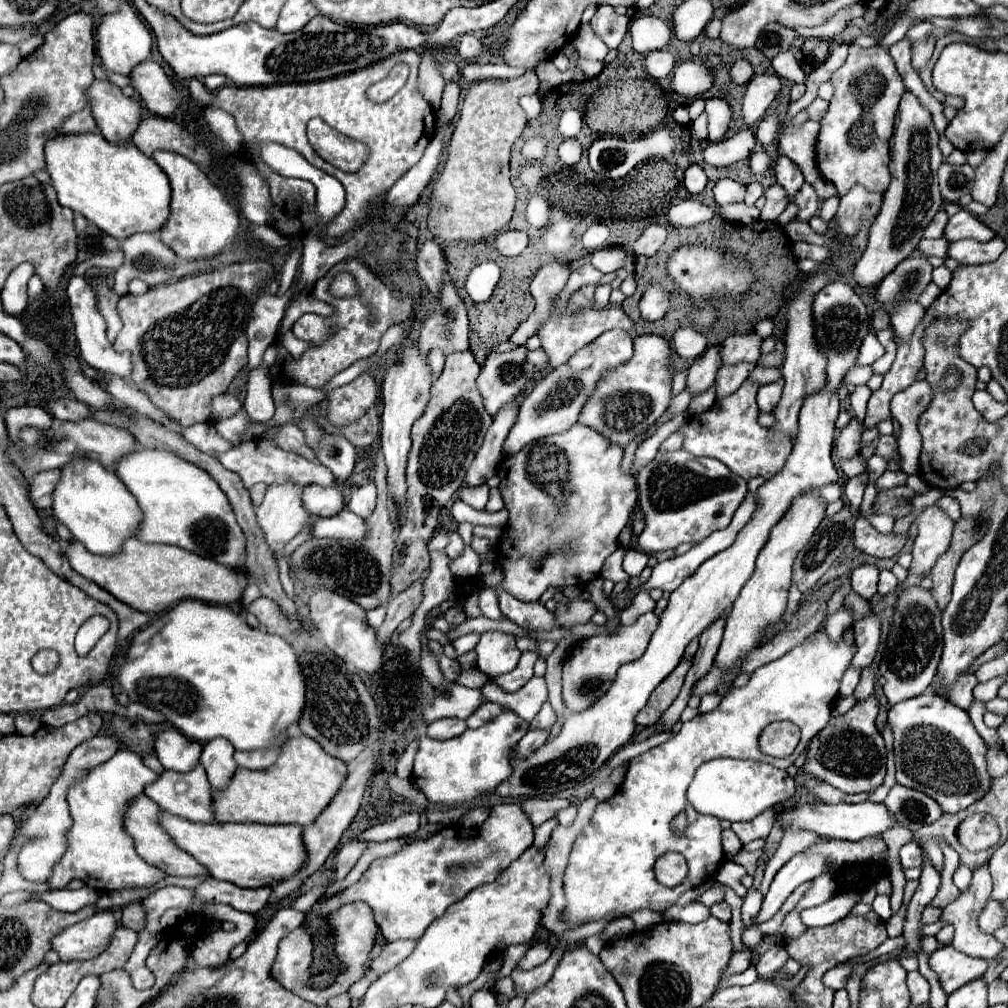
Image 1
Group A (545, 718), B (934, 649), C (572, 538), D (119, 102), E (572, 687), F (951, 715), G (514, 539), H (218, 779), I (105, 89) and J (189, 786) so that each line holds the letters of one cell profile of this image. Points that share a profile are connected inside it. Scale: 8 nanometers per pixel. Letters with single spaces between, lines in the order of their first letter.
A
B
C G
D I
E
F
H
J

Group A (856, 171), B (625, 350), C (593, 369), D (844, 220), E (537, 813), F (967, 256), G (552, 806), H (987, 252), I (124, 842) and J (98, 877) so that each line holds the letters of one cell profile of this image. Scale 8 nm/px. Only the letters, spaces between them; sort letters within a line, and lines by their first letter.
A
B C
D
E G
F H
I J

